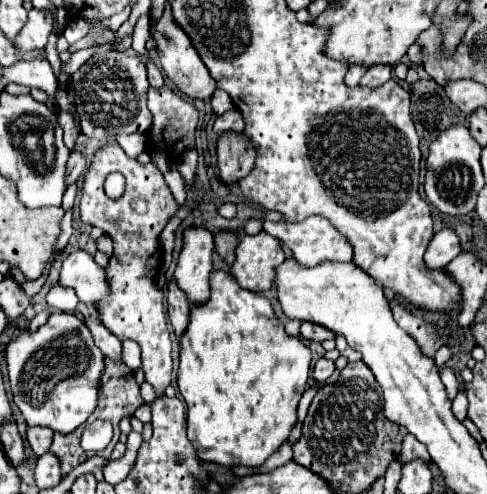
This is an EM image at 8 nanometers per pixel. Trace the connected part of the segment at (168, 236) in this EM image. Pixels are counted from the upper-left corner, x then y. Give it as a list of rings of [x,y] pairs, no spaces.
[[[174,217],[174,219],[168,223],[168,227],[162,231],[162,235],[160,235],[160,241],[162,241],[162,247],[164,247],[166,253],[172,253],[172,249],[174,249],[174,233],[176,233],[176,229],[178,229],[180,223],[182,223],[182,219]]]

